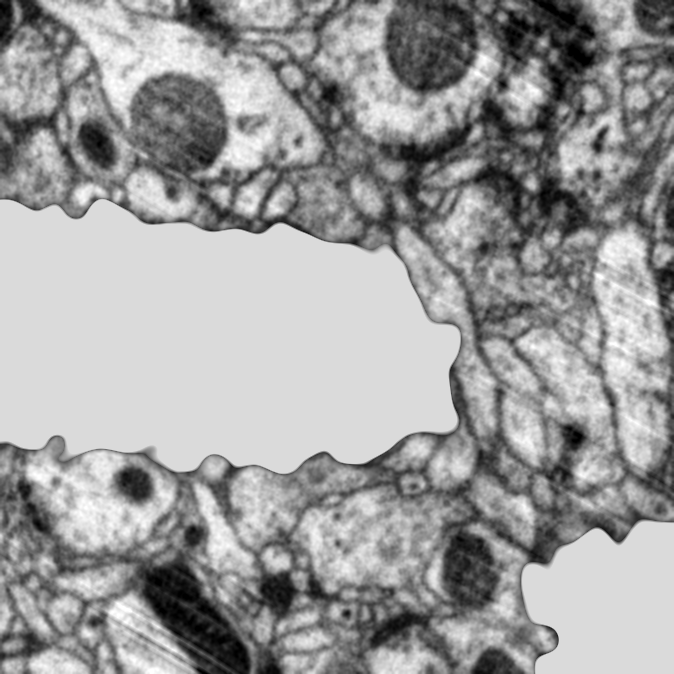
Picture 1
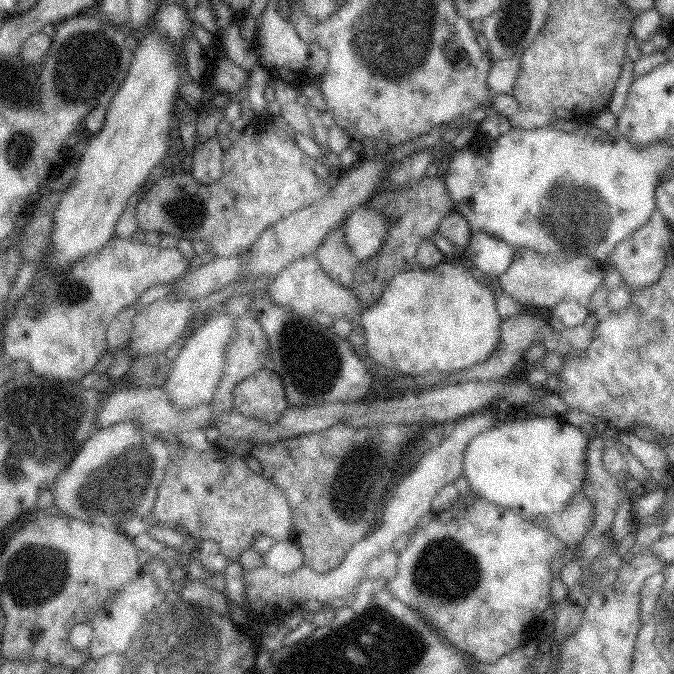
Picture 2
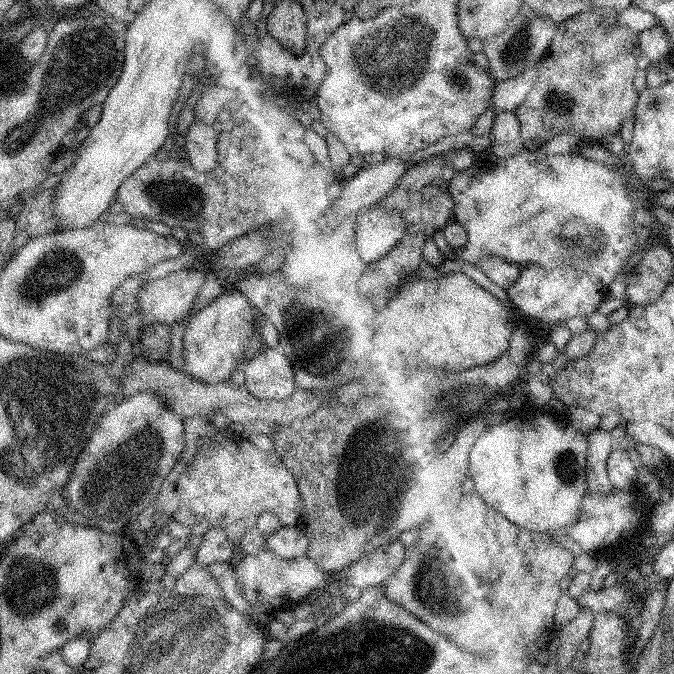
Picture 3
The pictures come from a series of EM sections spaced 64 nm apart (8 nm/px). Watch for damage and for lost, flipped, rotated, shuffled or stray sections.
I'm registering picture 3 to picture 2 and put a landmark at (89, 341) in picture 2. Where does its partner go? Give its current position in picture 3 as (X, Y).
(81, 317)

